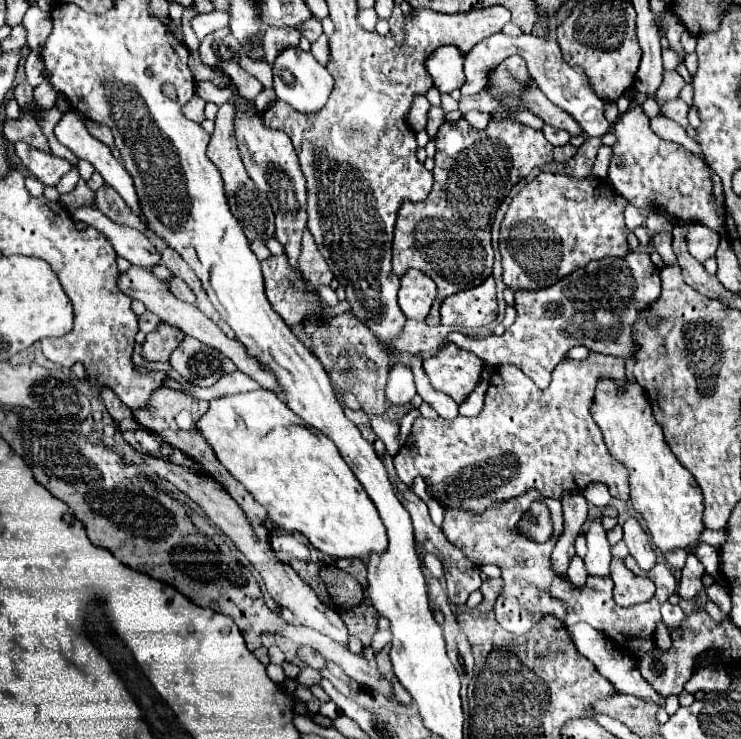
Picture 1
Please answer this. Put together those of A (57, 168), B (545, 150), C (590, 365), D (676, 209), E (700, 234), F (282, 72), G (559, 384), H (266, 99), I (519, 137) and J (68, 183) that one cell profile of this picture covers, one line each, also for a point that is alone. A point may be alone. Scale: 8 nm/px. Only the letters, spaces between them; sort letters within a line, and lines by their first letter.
A
B I
C G
D
E
F
H
J

